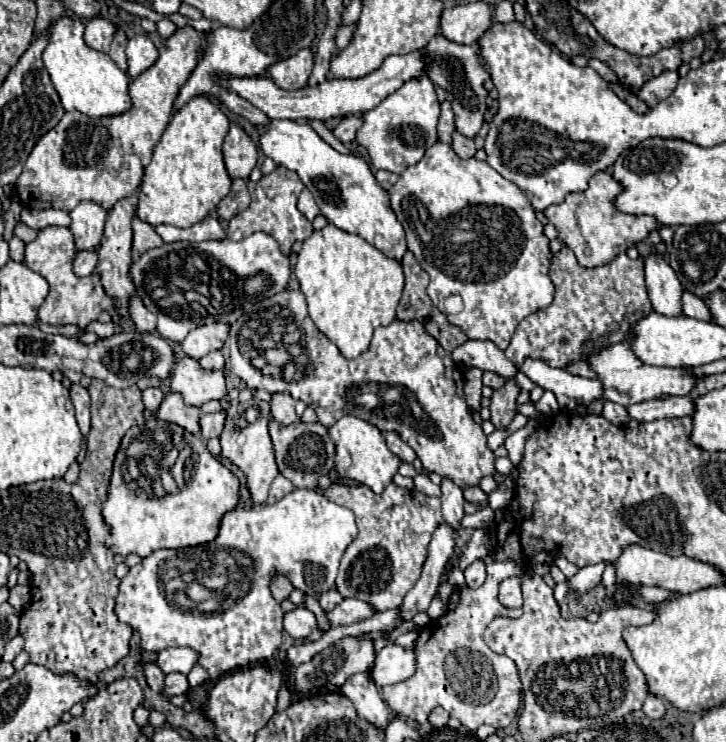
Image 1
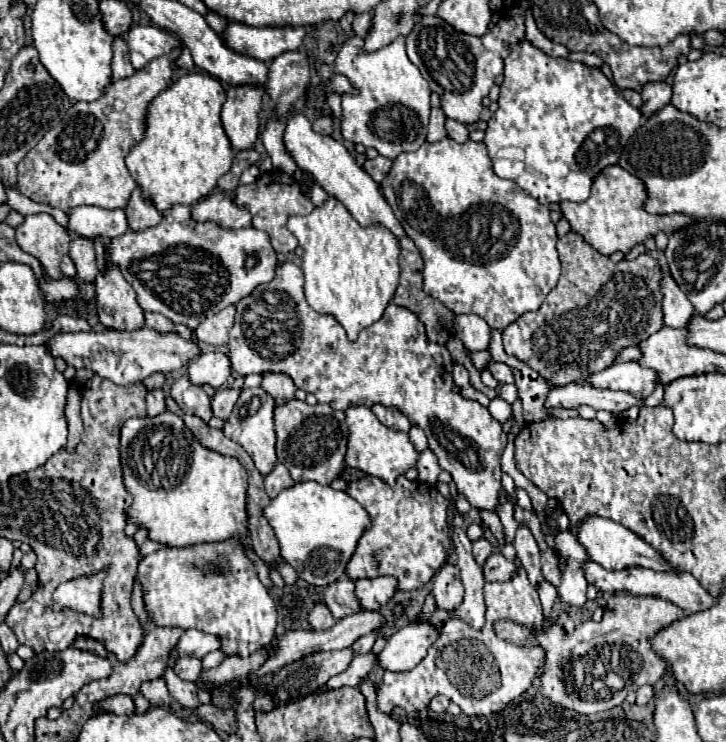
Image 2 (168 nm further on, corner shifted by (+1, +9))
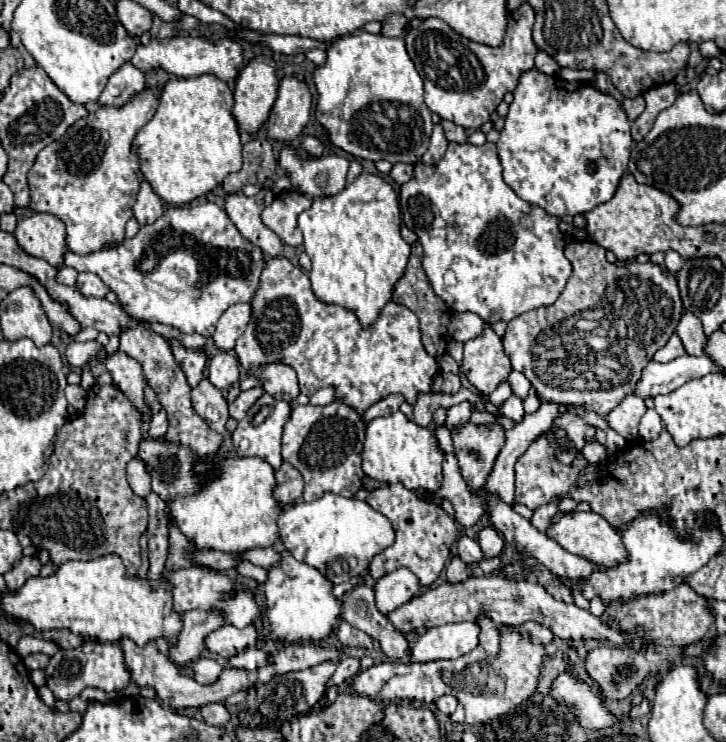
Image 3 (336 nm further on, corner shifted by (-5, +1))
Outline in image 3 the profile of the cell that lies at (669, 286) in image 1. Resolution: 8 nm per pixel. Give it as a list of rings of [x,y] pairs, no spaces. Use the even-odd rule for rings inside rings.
[[[685,313],[677,325],[677,333],[689,355],[703,355],[703,343],[707,343],[707,335],[703,333],[703,327],[695,315]]]

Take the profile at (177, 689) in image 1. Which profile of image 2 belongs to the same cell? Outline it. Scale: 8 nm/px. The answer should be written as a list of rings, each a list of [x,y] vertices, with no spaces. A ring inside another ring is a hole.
[[[183,657],[183,659],[179,659],[179,661],[175,663],[173,671],[175,671],[181,679],[185,679],[185,681],[195,681],[197,675],[199,675],[199,671],[201,671],[201,661],[195,659],[195,657]]]

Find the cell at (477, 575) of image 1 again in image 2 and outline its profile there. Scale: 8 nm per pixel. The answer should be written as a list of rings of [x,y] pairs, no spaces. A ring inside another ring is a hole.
[[[479,539],[479,541],[475,541],[473,543],[473,557],[475,557],[475,561],[477,563],[485,563],[485,559],[491,555],[491,551],[493,551],[493,547],[491,547],[491,543],[487,541],[487,539]]]

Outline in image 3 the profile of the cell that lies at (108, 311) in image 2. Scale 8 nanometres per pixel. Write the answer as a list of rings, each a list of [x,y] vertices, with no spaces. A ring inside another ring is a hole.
[[[145,325],[127,329],[119,335],[121,345],[119,349],[127,355],[131,355],[135,361],[141,363],[143,367],[143,377],[147,379],[147,385],[157,393],[159,403],[163,405],[163,409],[167,411],[167,419],[169,419],[169,429],[167,429],[167,441],[177,445],[177,433],[179,433],[179,445],[181,447],[191,447],[191,451],[197,457],[205,457],[209,453],[215,453],[221,445],[221,435],[217,431],[213,431],[191,407],[191,387],[187,385],[187,379],[183,375],[183,369],[179,367],[179,363],[175,363],[175,357],[171,355],[171,347],[169,343],[157,335],[151,333]]]

